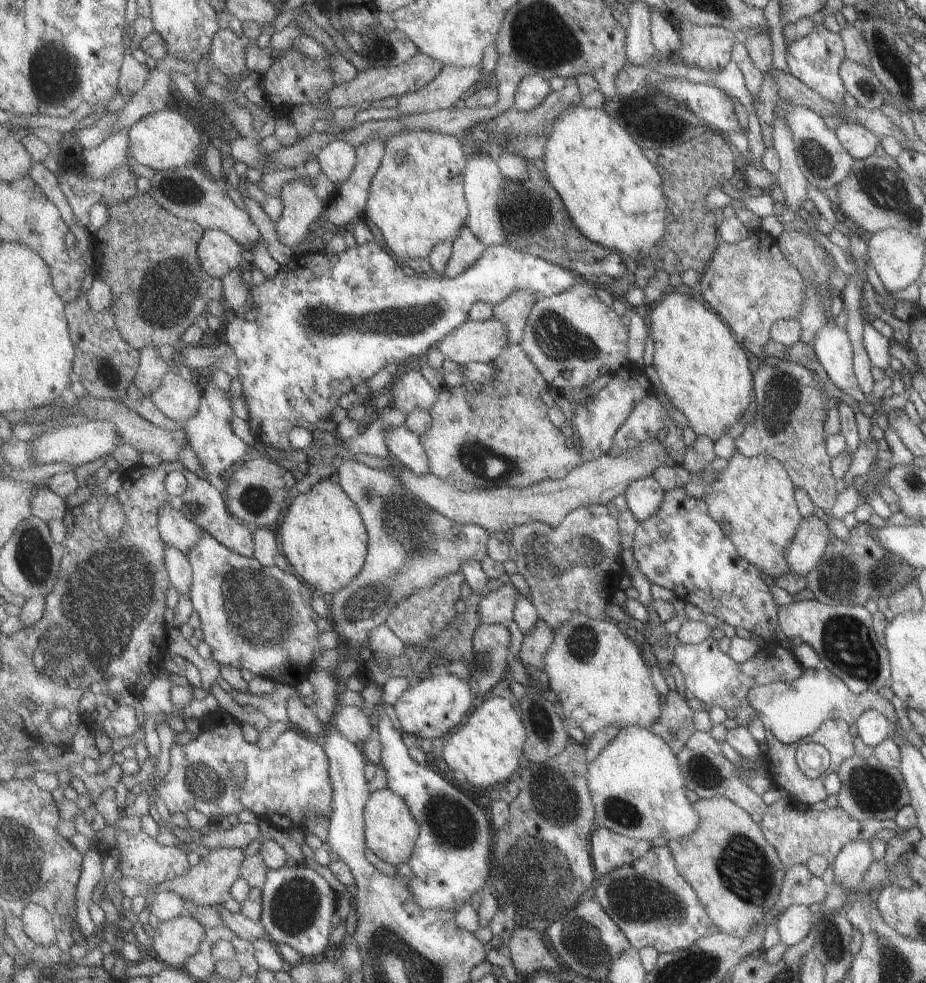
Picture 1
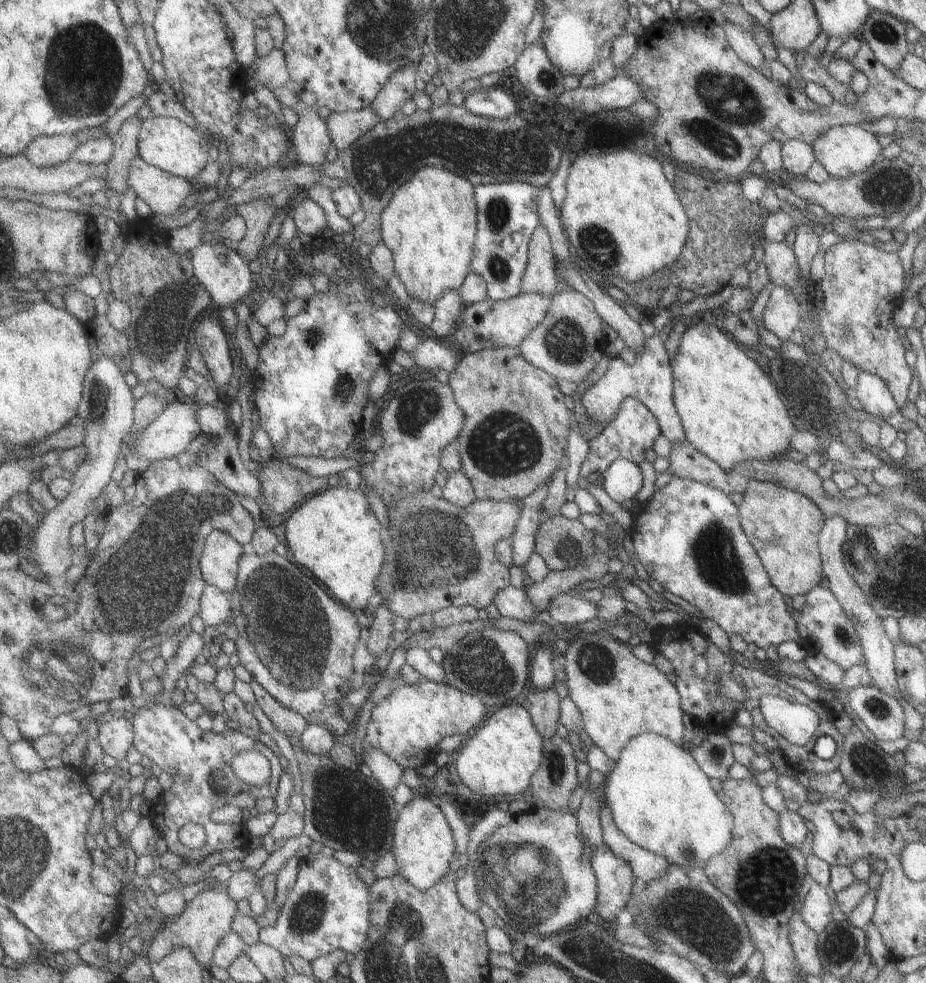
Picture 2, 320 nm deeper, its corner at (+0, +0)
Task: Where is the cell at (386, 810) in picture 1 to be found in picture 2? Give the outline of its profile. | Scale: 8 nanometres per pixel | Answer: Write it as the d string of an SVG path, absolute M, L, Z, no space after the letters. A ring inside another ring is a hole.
M427 793L425 796L415 796L399 810L393 830L393 854L401 876L420 890L435 886L450 872L451 862L458 857L455 853L453 828L449 826L449 820L443 810Z

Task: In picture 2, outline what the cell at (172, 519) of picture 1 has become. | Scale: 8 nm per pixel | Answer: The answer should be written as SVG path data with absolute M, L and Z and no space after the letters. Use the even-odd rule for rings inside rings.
M213 530L207 536L207 548L201 556L201 572L205 580L224 592L237 590L237 566L249 547L243 546L229 534Z

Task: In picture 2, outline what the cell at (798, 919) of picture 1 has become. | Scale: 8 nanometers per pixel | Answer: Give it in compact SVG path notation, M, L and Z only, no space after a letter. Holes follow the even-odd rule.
M812 884L805 895L801 910L801 920L808 926L809 930L819 933L829 922L831 917L831 900L827 896L827 887Z

